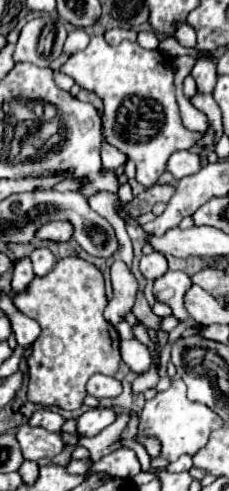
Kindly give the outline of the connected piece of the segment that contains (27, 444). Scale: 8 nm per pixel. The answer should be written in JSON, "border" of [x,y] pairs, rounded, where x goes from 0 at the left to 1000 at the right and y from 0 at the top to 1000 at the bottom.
{"border":[[[92,866],[74,878],[74,898],[118,939],[170,939],[188,931],[223,935],[284,910],[266,882],[223,882],[197,870],[144,866]]]}

